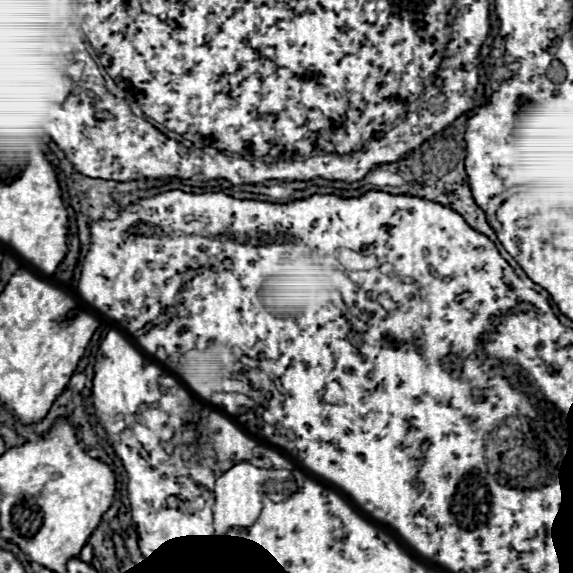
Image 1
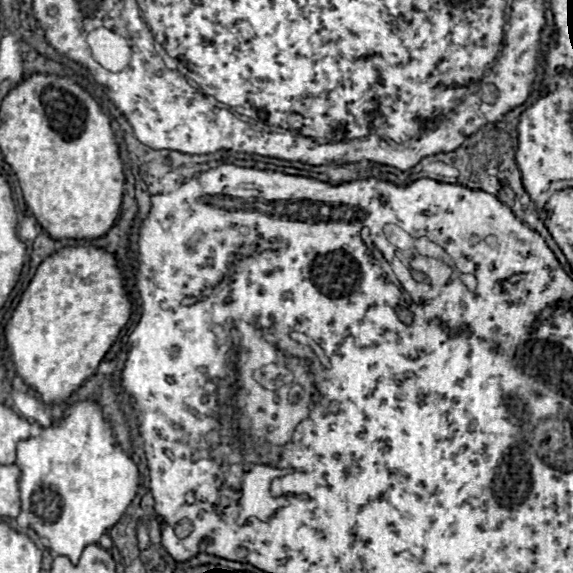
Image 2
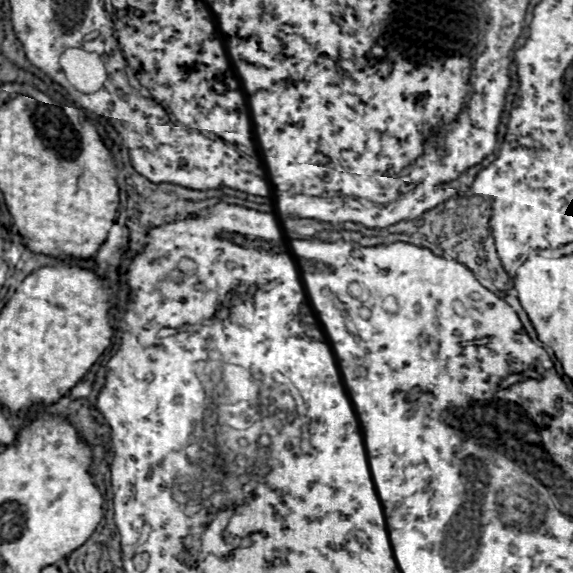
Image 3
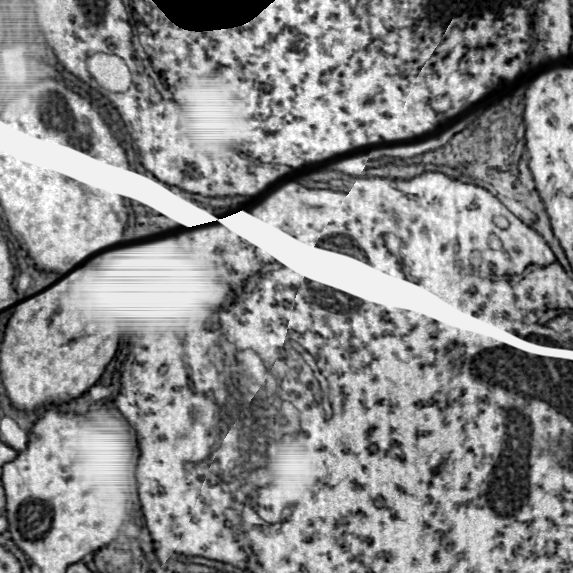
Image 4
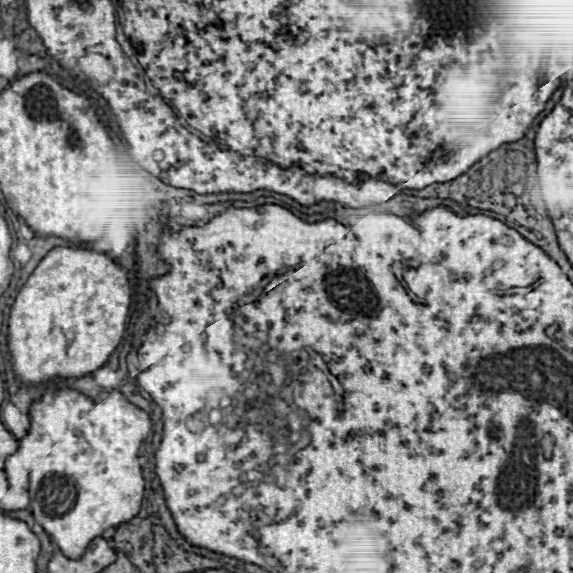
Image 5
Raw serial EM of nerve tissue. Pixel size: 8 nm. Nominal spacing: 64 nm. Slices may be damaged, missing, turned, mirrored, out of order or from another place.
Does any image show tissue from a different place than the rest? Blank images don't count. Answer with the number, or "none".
none

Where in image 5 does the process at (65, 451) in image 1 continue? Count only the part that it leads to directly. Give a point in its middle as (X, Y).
(84, 466)

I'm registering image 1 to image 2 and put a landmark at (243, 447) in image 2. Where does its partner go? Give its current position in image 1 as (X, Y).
(218, 451)

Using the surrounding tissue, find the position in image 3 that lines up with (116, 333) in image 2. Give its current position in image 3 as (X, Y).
(89, 362)

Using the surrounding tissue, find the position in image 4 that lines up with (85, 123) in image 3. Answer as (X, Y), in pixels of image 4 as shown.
(92, 122)

